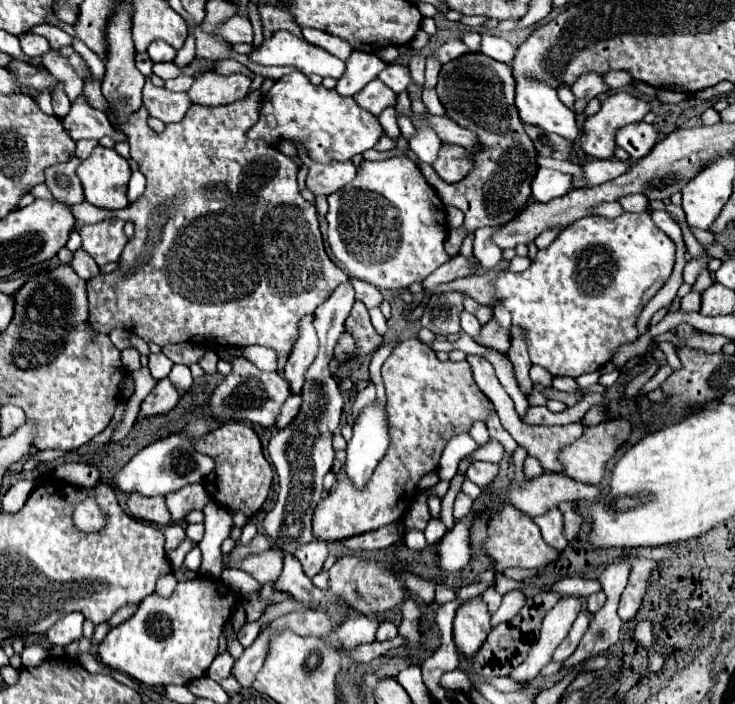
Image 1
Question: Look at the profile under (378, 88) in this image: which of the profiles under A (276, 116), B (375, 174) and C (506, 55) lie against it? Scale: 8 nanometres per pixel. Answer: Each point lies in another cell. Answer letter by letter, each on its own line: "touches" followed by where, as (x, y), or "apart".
A: touches (363, 107)
B: apart
C: apart

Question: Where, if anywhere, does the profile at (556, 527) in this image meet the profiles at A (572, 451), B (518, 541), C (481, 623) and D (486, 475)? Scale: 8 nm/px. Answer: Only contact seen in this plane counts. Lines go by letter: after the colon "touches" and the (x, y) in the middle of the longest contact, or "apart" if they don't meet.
A: apart
B: touches (543, 537)
C: apart
D: apart

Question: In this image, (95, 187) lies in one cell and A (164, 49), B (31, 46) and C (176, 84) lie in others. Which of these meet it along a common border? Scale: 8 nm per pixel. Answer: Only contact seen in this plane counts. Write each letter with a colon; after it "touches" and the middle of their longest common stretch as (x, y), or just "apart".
A: apart
B: apart
C: apart

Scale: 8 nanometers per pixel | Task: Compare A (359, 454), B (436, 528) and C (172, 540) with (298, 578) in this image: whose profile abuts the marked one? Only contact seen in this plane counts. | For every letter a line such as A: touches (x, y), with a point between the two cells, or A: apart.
A: apart
B: apart
C: apart

